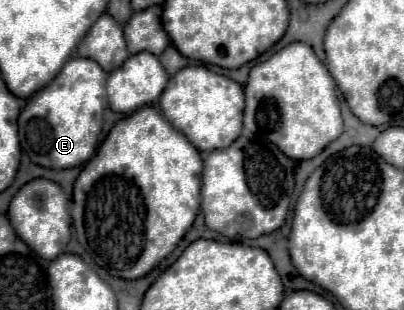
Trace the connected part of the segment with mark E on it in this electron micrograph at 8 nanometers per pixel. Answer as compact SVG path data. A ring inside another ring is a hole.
M71 58L57 78L41 88L23 108L19 116L19 136L23 152L45 168L83 166L97 148L105 112L107 74L89 58Z

